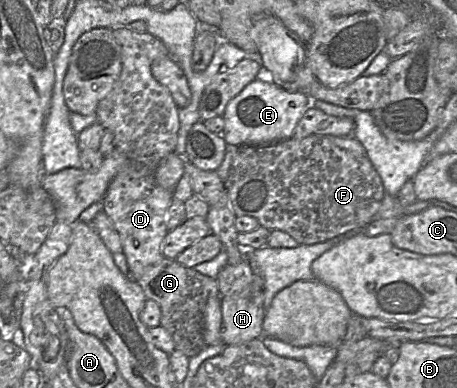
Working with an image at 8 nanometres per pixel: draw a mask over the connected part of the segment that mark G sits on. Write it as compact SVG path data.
M163 257L158 263L153 264L147 271L139 276L138 284L142 287L147 299L152 299L161 308L160 325L170 334L176 351L180 351L188 358L198 355L206 344L203 338L204 311L209 298L221 297L217 280L203 275L194 268L183 266L176 259Z

